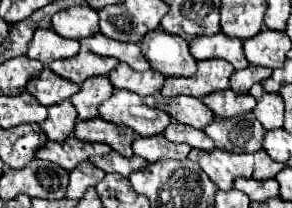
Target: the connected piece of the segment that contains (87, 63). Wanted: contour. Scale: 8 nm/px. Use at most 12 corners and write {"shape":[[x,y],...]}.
{"shape":[[81,49],[49,69],[81,85],[95,75],[109,75],[117,59]]}

